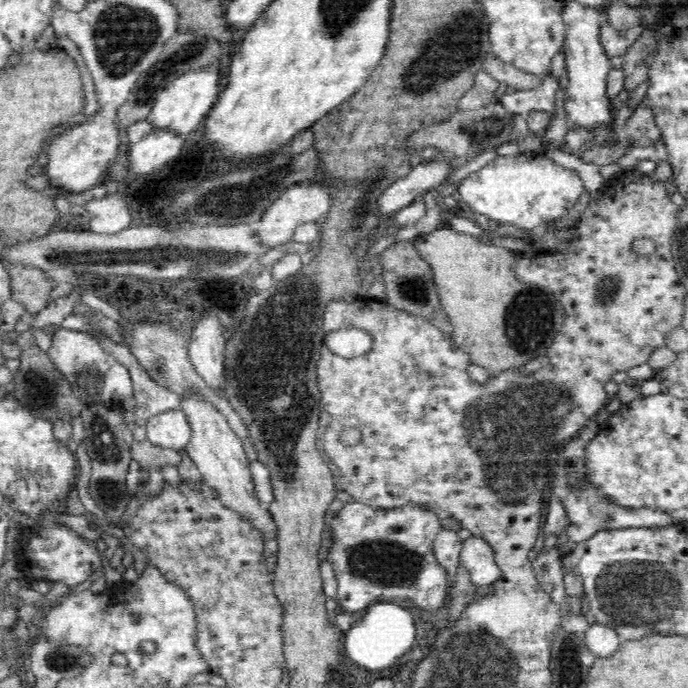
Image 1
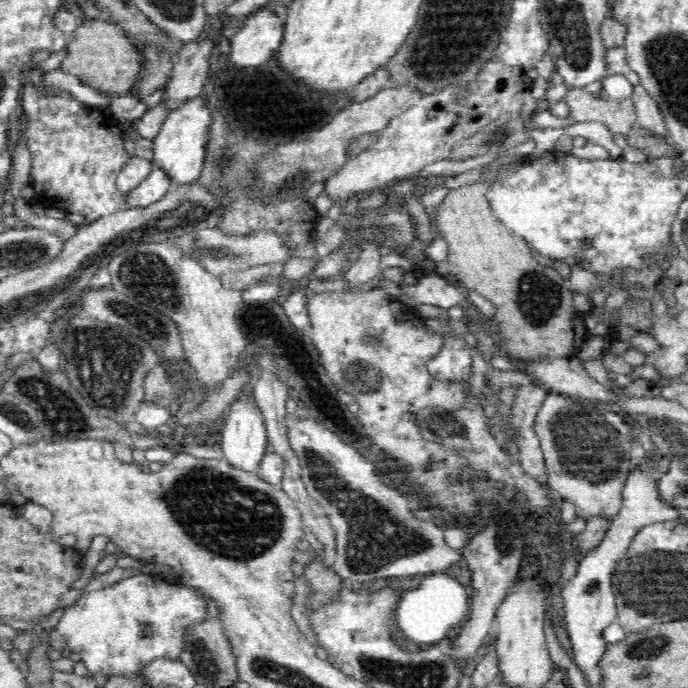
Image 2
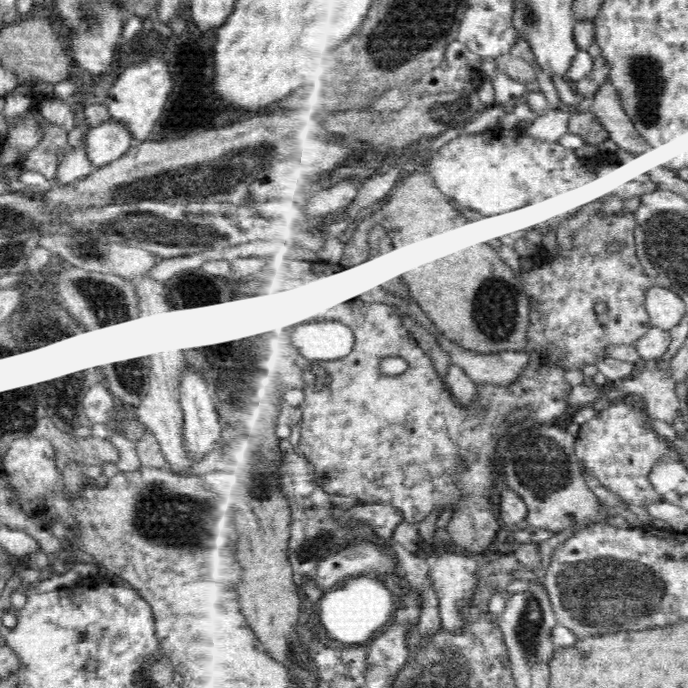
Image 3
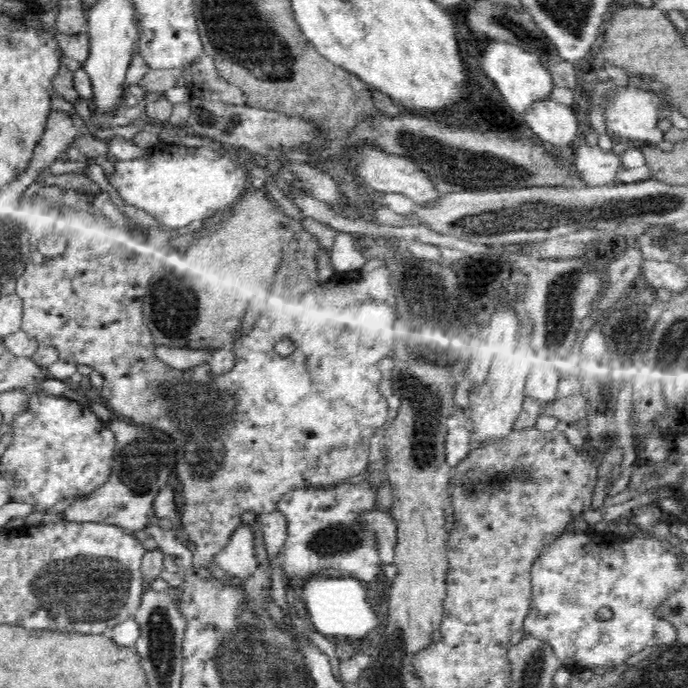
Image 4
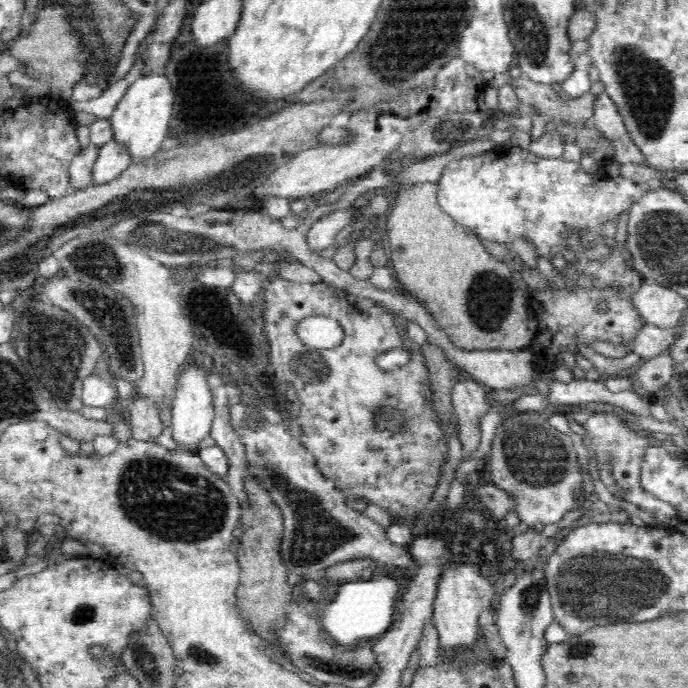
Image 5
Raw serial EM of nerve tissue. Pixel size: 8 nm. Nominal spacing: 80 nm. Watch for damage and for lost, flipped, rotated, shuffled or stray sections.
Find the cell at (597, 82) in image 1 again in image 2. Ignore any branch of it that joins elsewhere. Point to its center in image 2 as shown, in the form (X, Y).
(573, 2)

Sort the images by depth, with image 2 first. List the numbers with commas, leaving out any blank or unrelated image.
2, 5, 3, 4, 1

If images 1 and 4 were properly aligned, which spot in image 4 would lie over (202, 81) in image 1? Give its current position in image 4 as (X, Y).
(490, 45)

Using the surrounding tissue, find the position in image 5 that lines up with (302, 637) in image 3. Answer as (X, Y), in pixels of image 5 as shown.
(300, 641)

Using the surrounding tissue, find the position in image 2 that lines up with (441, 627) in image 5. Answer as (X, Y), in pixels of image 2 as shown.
(503, 630)

